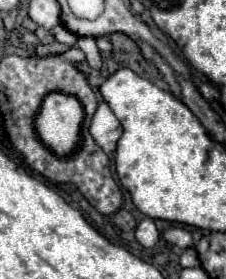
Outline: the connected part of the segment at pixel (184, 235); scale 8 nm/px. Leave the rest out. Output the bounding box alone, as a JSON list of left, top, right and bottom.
[163,225,193,249]

